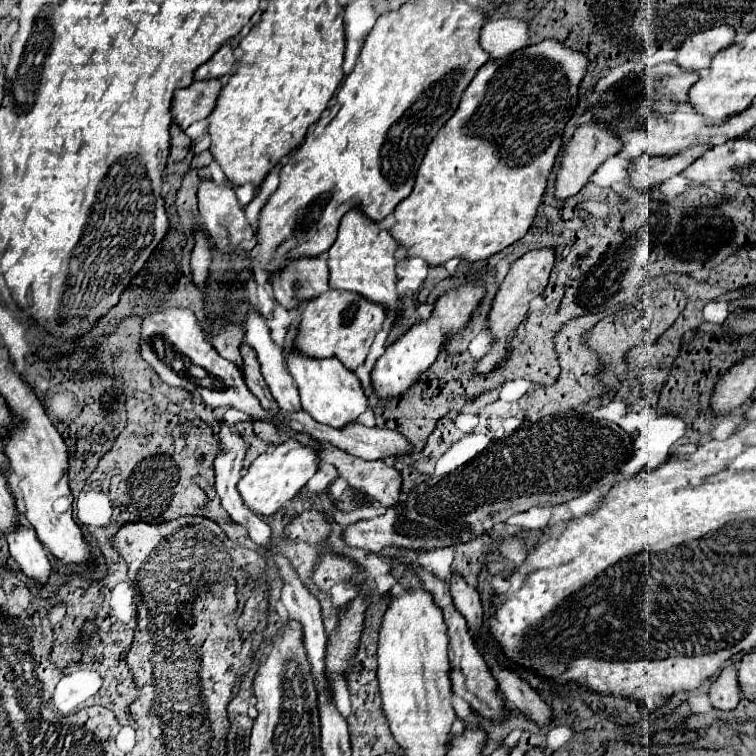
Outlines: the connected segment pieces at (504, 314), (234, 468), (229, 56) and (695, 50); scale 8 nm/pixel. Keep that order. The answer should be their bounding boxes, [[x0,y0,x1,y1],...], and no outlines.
[[475,247,555,377],[213,421,271,545],[195,43,235,79],[675,25,735,71]]

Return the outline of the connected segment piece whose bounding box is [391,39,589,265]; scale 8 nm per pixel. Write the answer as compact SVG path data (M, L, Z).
M545 39L541 43L519 49L519 53L511 53L511 57L491 59L477 71L471 85L465 89L457 111L453 113L453 117L443 125L443 129L431 141L431 145L429 145L429 149L425 153L425 159L421 163L421 167L419 167L419 173L417 173L415 187L413 187L411 195L407 199L403 199L395 209L397 223L393 225L391 233L401 245L411 247L409 249L411 257L421 257L429 265L441 265L451 257L463 257L467 261L483 261L489 255L493 255L493 253L505 249L507 245L515 243L517 239L521 239L527 233L527 229L531 227L531 223L533 223L533 219L537 215L543 193L547 189L547 175L551 173L551 169L555 165L555 159L559 155L559 149L563 145L565 125L569 123L569 119L571 119L571 115L573 115L573 111L575 111L575 107L579 103L579 85L581 85L581 79L587 73L587 67L589 67L589 59L587 59L587 55L583 51L575 51L575 49L567 47L565 43L561 43L557 39Z

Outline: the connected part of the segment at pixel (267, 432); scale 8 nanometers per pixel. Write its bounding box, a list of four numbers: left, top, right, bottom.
[253,421,281,443]

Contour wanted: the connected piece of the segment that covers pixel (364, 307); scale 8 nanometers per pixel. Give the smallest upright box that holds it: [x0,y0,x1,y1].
[295,289,387,371]

